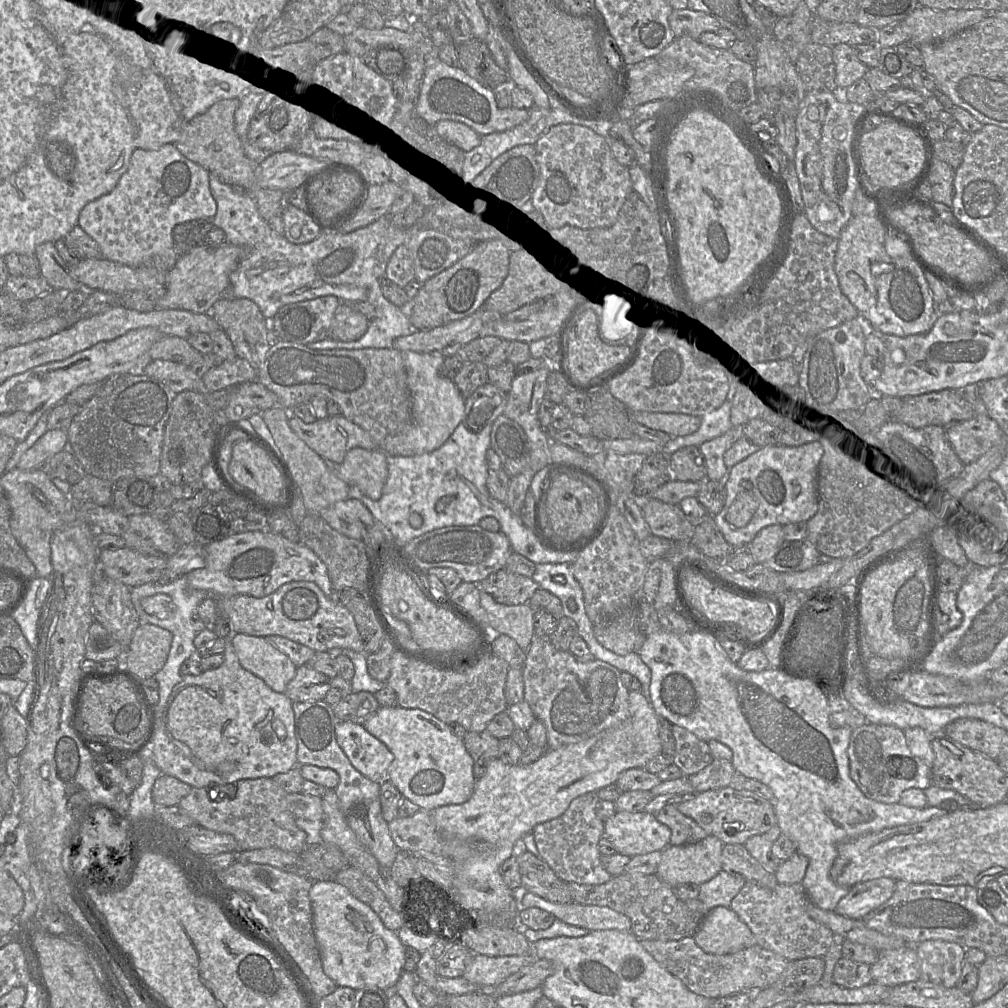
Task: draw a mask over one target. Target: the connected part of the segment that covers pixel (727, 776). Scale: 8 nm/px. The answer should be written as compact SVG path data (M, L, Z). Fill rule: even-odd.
M713 759L711 764L700 772L689 776L696 793L713 789L728 787L732 781L735 770L731 761L725 759Z

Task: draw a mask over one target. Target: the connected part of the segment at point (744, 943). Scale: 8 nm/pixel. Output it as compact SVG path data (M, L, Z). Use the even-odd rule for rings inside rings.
M722 906L707 912L693 938L704 952L713 955L733 954L757 944L738 915Z

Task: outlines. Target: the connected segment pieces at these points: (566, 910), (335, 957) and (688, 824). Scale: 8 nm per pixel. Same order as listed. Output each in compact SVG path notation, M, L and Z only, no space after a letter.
M526 892L521 898L520 910L532 907L543 909L564 923L590 932L610 929L631 931L631 921L626 915L605 906L554 903Z
M316 881L309 891L312 907L312 927L324 973L336 986L349 987L357 991L363 988L385 990L396 985L405 963L405 947L397 932L387 929L379 916L365 903L355 898L343 885L335 881Z
M666 805L655 814L655 818L671 830L671 846L696 843L708 836L693 819L678 811L676 805Z

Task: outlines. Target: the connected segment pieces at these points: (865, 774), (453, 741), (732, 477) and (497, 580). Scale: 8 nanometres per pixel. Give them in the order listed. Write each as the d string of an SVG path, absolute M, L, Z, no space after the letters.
M866 723L853 729L847 754L851 778L867 798L877 802L898 803L903 791L932 785L932 767L911 752L904 731L896 726Z
M391 706L380 707L364 723L364 726L394 754L386 779L391 780L401 794L417 804L421 810L434 810L444 805L462 804L472 796L476 782L473 773L474 761L466 750L463 739L456 736L447 723L422 709Z
M811 440L796 446L766 446L760 448L757 452L748 456L746 459L734 465L731 469L727 468L728 478L725 482L726 498L723 508L719 513L713 516L714 521L722 533L724 539L732 547L741 547L748 545L756 536L756 534L769 525L787 525L794 522L807 522L811 517L815 515L818 508L818 492L817 492L817 467L821 458L821 449L818 440Z
M504 568L490 574L477 585L504 605L528 604L528 600L539 588L531 577L512 573Z

